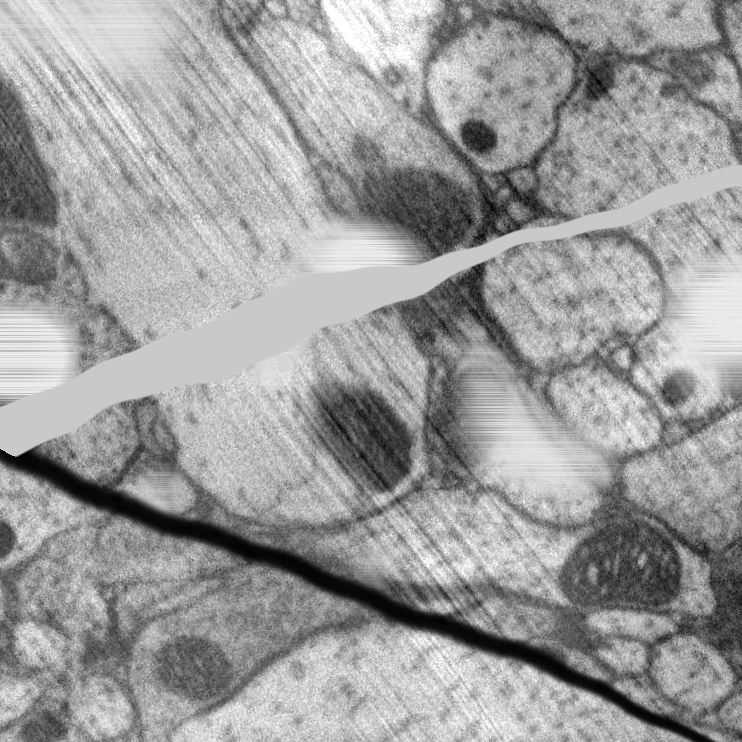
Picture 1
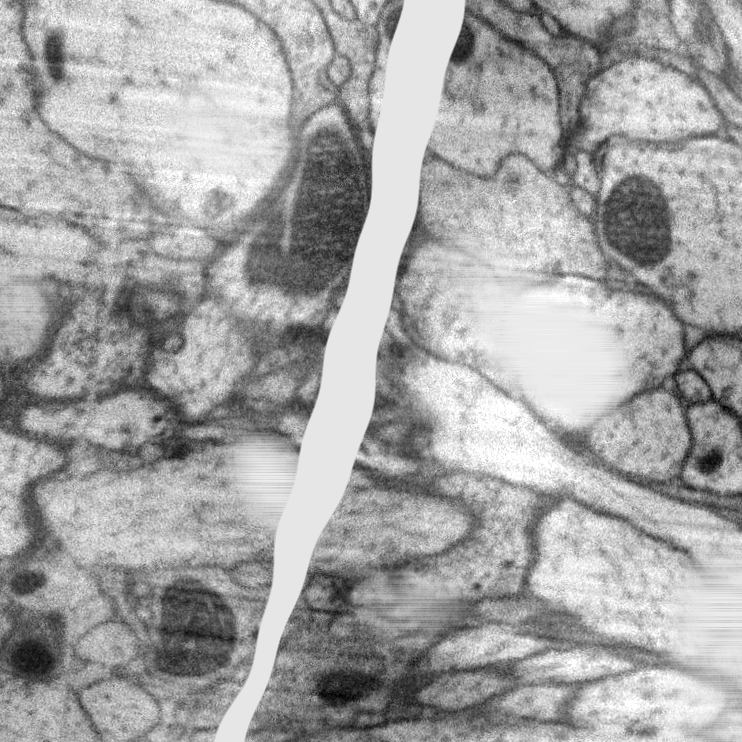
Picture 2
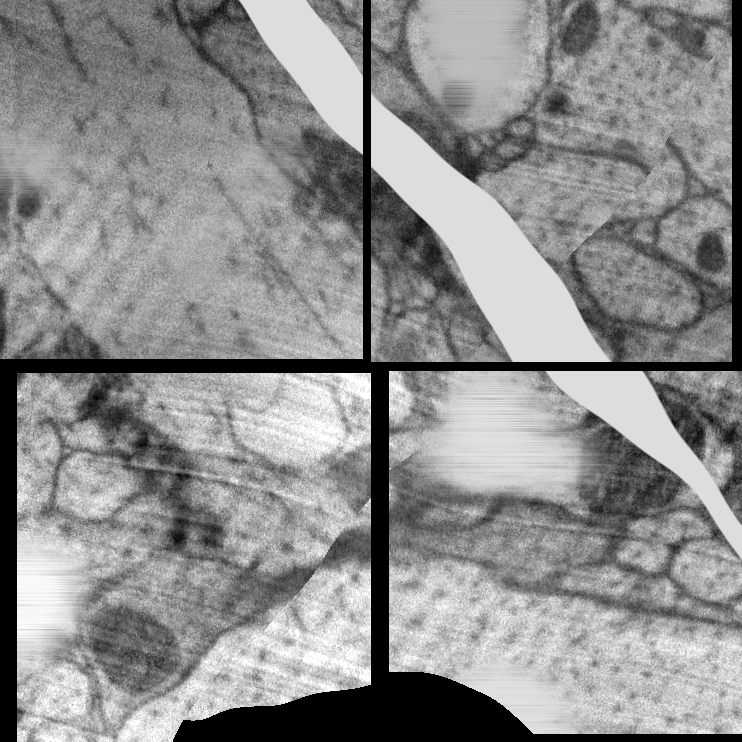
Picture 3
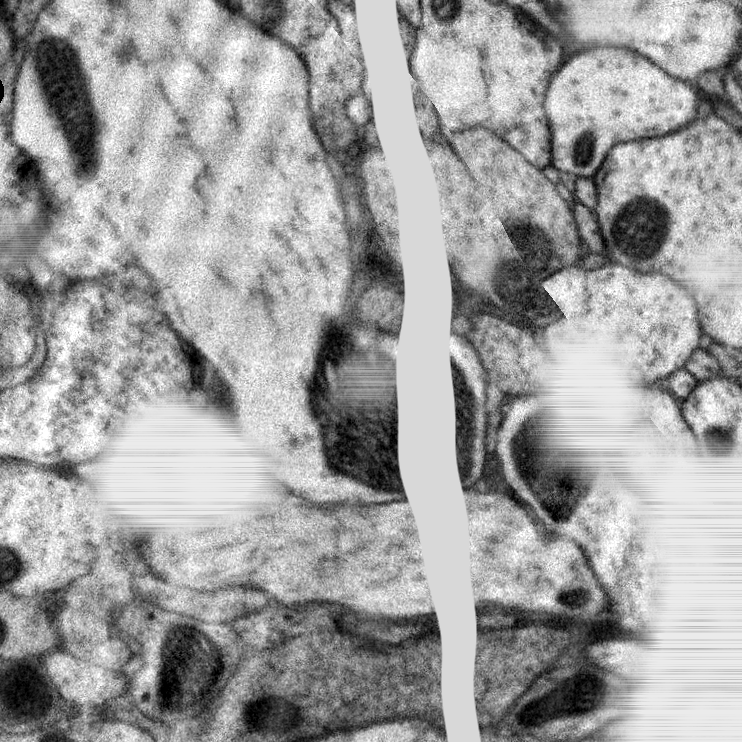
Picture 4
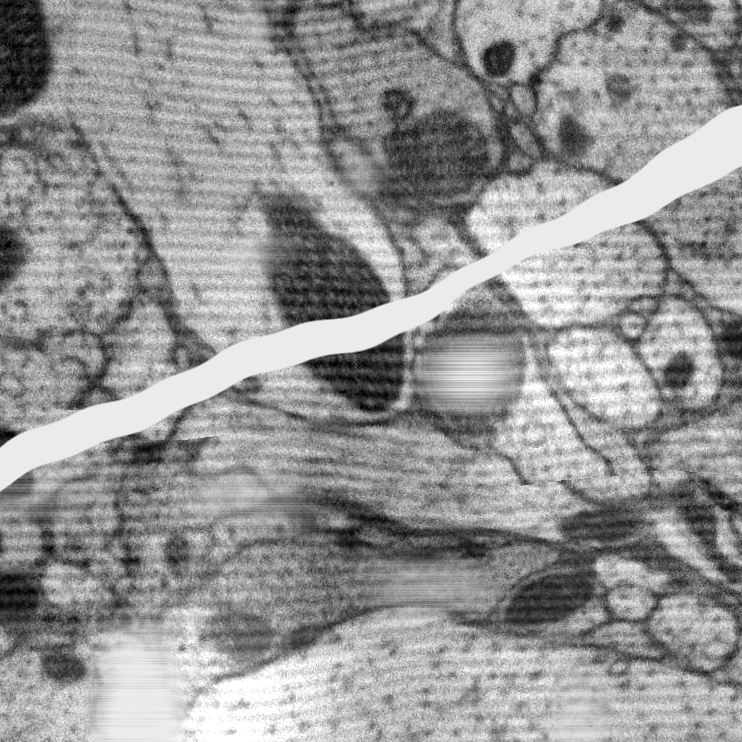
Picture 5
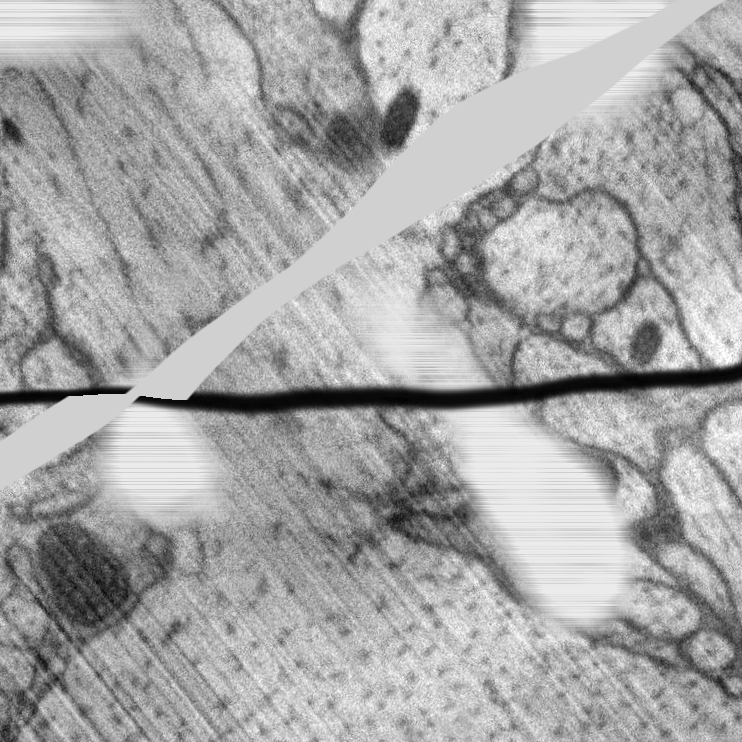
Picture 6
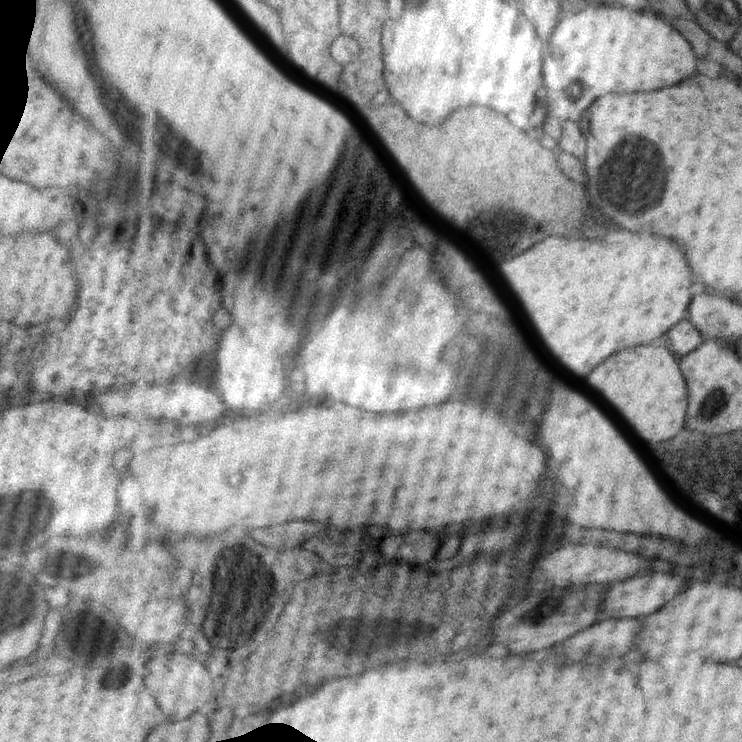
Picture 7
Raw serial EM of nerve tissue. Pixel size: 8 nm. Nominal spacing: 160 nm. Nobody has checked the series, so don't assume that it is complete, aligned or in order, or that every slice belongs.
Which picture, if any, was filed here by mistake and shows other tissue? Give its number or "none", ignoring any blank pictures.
none

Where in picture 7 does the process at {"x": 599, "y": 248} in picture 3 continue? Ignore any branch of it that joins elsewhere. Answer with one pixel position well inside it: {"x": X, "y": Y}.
{"x": 637, "y": 393}

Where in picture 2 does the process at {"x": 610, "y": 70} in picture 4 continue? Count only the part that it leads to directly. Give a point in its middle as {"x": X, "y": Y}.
{"x": 643, "y": 99}

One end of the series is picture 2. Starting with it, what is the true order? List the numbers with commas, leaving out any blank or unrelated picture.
2, 7, 4, 5, 1, 3, 6

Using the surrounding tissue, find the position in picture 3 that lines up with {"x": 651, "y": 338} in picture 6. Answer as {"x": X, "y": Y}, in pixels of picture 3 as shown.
{"x": 718, "y": 227}

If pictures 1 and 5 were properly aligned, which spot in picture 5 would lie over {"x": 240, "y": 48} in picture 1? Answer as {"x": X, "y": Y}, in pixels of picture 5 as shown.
{"x": 275, "y": 16}

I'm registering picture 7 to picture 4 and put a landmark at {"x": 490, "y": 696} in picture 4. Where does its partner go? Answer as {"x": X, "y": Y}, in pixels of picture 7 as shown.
{"x": 501, "y": 602}

